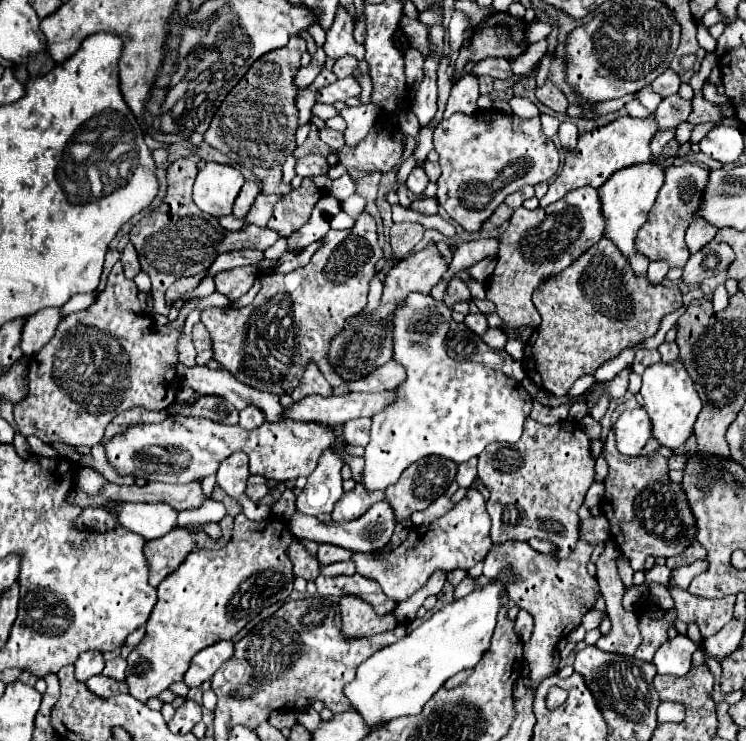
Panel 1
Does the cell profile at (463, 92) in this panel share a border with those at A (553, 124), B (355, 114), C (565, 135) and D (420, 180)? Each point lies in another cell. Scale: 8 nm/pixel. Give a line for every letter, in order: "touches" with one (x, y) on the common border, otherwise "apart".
A: apart
B: apart
C: apart
D: apart

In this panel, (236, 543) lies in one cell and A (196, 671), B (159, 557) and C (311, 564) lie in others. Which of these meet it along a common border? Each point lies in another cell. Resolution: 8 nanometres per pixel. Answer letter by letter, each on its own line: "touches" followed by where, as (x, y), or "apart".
A: touches (201, 650)
B: touches (193, 550)
C: touches (290, 557)

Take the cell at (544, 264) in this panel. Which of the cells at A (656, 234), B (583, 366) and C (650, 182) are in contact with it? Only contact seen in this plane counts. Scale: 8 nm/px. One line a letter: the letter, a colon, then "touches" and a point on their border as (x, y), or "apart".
A: apart
B: touches (555, 274)
C: touches (602, 212)

